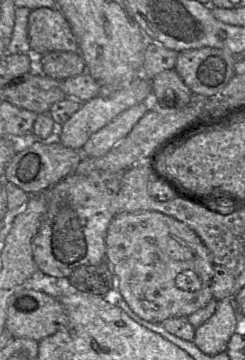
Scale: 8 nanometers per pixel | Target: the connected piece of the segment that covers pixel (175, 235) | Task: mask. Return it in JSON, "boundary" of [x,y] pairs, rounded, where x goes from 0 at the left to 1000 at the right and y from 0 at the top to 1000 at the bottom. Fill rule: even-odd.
{"boundary":[[[641,586],[486,592],[441,628],[429,675],[429,725],[473,764],[473,803],[527,856],[584,889],[661,897],[702,881],[767,881],[869,831],[861,700],[755,619]]]}

